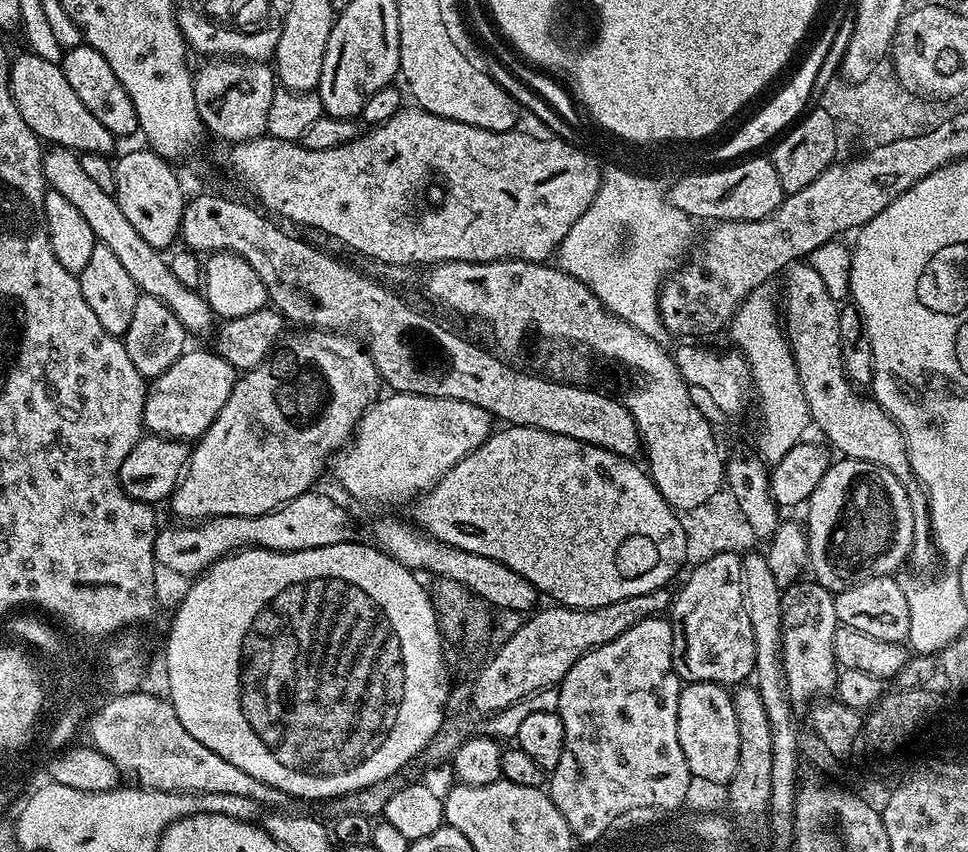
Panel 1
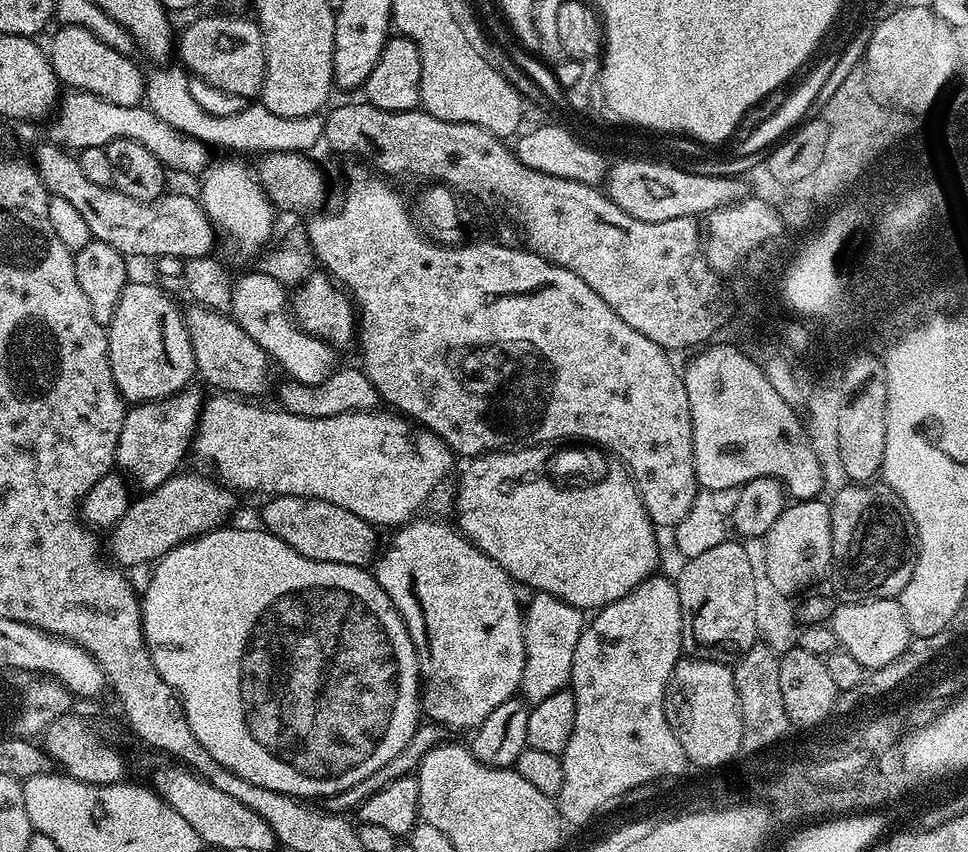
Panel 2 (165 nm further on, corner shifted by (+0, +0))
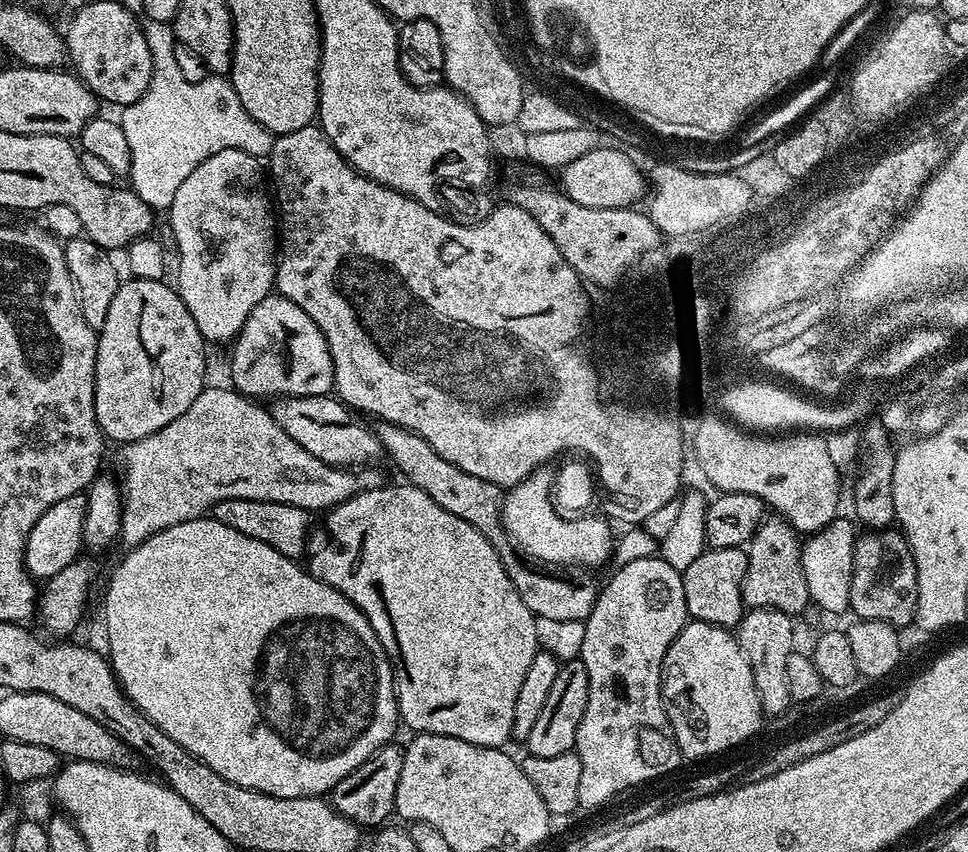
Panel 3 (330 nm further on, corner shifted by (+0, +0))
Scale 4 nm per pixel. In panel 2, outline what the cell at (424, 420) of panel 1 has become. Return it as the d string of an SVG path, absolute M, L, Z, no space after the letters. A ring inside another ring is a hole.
M212 394L204 402L204 409L200 411L200 422L196 426L196 435L193 439L191 451L196 452L196 456L204 464L209 464L213 468L215 479L229 490L240 492L265 492L265 497L273 496L309 496L318 498L326 502L334 502L334 506L342 506L342 510L350 510L350 514L358 514L366 522L374 526L380 524L392 524L391 526L403 526L417 515L416 512L428 500L428 495L439 486L444 480L444 475L452 468L454 453L445 440L436 436L435 433L425 430L423 427L413 427L412 444L408 441L409 421L403 415L393 414L391 411L380 412L347 412L337 416L327 416L326 418L310 418L309 416L299 416L287 410L275 412L272 408L259 408L259 403L249 402L244 398L237 398L231 394Z

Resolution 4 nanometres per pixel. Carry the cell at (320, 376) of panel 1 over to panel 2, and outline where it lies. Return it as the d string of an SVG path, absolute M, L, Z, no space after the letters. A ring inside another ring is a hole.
M188 472L185 476L177 474L154 491L141 495L141 500L133 499L126 514L122 514L120 521L110 529L111 559L125 569L135 564L151 565L184 541L194 540L213 528L221 527L232 512L233 493L208 476L199 476L196 472Z

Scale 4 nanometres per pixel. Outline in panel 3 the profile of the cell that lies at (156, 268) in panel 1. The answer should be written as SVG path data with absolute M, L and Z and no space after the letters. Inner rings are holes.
M335 395L282 396L271 401L270 411L274 422L278 422L278 426L282 426L282 430L286 430L306 454L330 466L356 470L361 466L375 465L375 460L381 459L382 449L375 431L359 424L348 405L340 403Z

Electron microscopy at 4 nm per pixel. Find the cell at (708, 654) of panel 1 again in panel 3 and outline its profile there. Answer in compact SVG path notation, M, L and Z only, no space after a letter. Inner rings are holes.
M738 547L708 548L691 566L686 566L682 575L689 617L719 628L735 629L746 611L740 587L747 565L747 551L743 547Z

